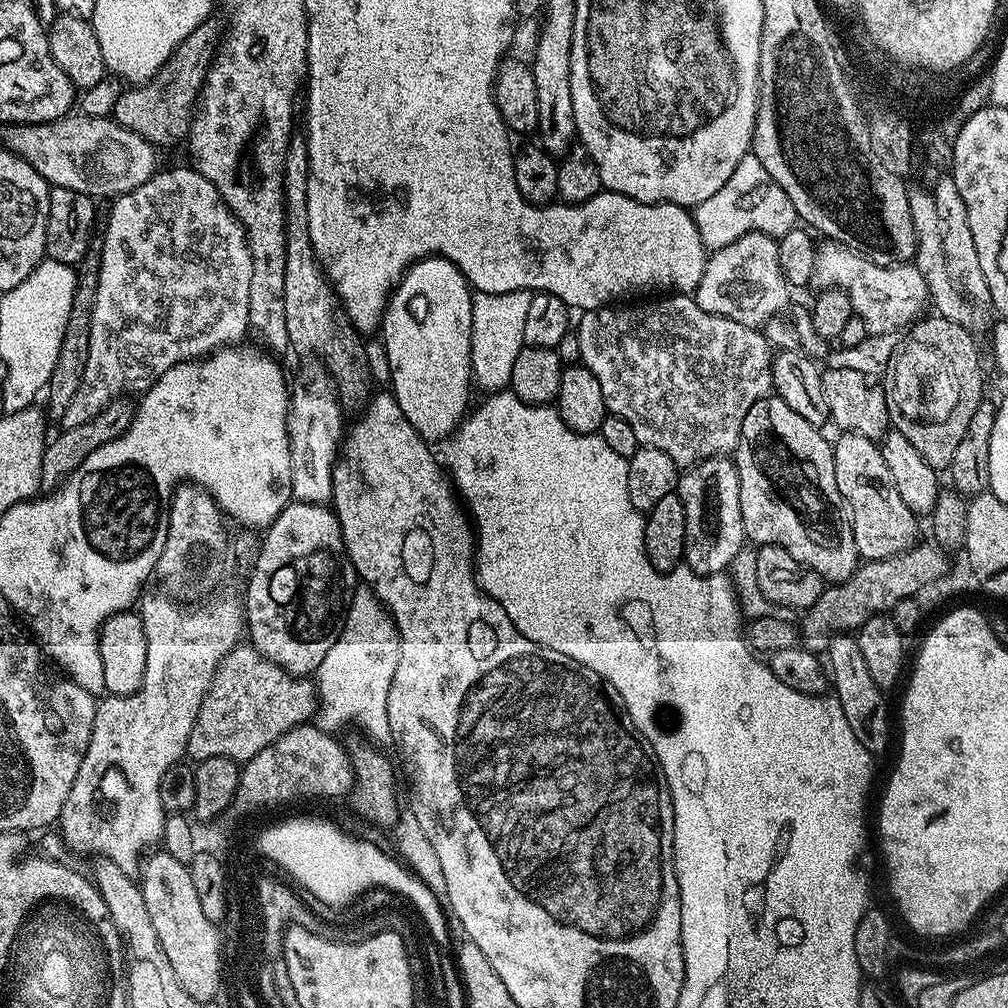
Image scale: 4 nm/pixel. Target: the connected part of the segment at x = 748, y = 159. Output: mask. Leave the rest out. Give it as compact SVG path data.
M751 154L742 158L738 170L734 170L730 176L730 182L726 182L718 194L696 205L694 215L704 247L709 250L730 246L751 232L779 238L798 224L794 206L790 198L786 198L786 190L782 190L782 186L778 186L778 182L766 174L766 166L762 166L762 162Z

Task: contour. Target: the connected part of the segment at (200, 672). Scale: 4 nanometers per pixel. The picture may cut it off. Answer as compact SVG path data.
M151 590L145 591L138 601L138 614L142 618L142 626L146 630L146 670L144 671L144 678L140 683L140 689L129 696L105 695L103 699L97 703L96 721L94 722L94 730L90 738L88 753L82 758L82 766L78 770L78 778L74 778L74 786L66 798L66 806L62 806L62 814L58 821L58 829L60 828L61 834L64 835L65 842L68 843L74 851L96 852L92 854L99 854L103 859L114 861L114 863L122 868L126 875L131 877L135 877L138 869L141 867L142 855L140 856L140 852L145 851L144 853L147 853L149 850L155 849L163 838L166 813L162 806L162 798L160 797L162 774L166 774L166 770L170 770L185 759L188 751L190 730L194 730L194 722L198 718L198 710L202 706L202 702L210 690L212 679L215 678L217 670L220 669L220 664L224 660L224 656L230 654L230 650L234 650L238 647L246 632L244 606L239 595L220 596L221 594L216 594L209 599L213 599L209 604L204 604L205 602L195 604L192 602L181 602L171 595L165 594L163 591L160 592L151 592Z

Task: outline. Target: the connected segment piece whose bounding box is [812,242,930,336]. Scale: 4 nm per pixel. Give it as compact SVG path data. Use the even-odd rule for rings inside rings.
M824 242L817 247L812 284L820 290L840 288L845 292L852 303L854 315L866 322L870 336L907 329L921 319L924 304L926 308L930 300L926 278L922 278L922 274L911 263L875 264L844 244L835 242Z

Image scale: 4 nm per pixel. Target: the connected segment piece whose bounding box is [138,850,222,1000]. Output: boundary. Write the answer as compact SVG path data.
M156 850L143 861L138 880L158 942L162 942L166 958L170 958L170 966L174 966L174 978L178 978L182 990L186 990L190 998L212 1000L220 988L222 935L211 924L210 918L202 914L202 905L194 891L194 878L190 878L188 865L178 862L168 852Z

